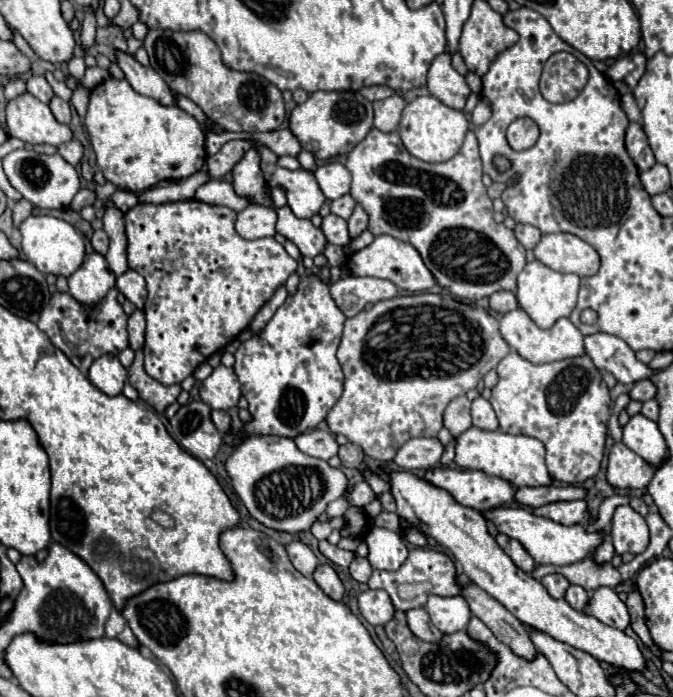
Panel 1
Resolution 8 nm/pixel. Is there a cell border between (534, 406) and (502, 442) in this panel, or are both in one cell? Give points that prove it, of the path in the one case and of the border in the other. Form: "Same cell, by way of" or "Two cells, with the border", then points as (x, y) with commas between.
Two cells, with the border (499, 430), (512, 435), (527, 435), (528, 437), (539, 439), (546, 448), (546, 465), (554, 483)

